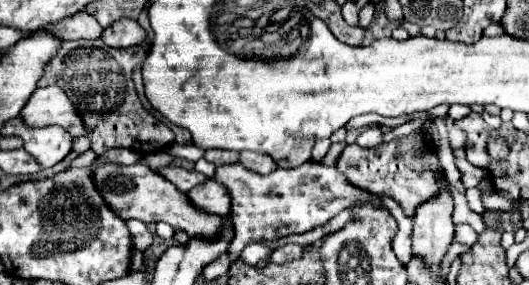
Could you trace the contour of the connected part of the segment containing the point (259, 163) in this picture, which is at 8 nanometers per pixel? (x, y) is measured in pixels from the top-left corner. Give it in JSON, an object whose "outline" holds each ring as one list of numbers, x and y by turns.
{"outline":[[240,151,240,165,254,173,260,173,260,175,268,175,278,167,274,163,274,159,270,159,268,155,254,153,254,151]]}

